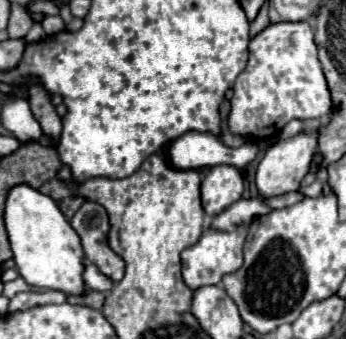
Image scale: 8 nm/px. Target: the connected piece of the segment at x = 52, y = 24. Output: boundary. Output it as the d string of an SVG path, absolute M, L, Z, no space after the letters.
M47 16L45 22L41 22L41 26L43 26L43 30L45 30L49 36L65 30L65 22L61 20L61 16Z

